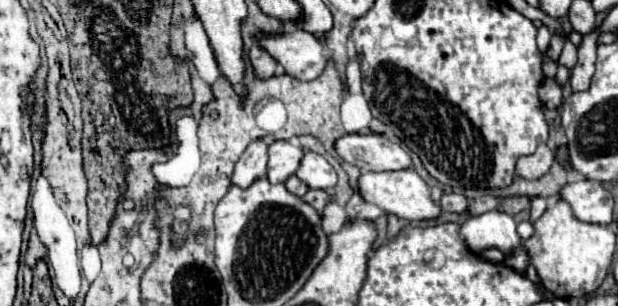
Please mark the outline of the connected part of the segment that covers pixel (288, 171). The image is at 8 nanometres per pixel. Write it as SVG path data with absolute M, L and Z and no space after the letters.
M276 140L274 144L270 144L266 178L272 184L286 182L286 178L290 178L298 170L302 154L304 154L304 150L300 146L294 146L288 140Z

